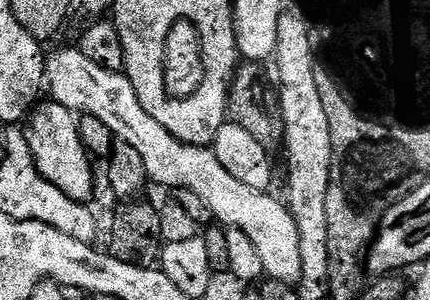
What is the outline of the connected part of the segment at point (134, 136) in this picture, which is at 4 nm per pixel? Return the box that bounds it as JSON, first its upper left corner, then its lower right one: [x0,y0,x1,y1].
[45,49,302,283]

